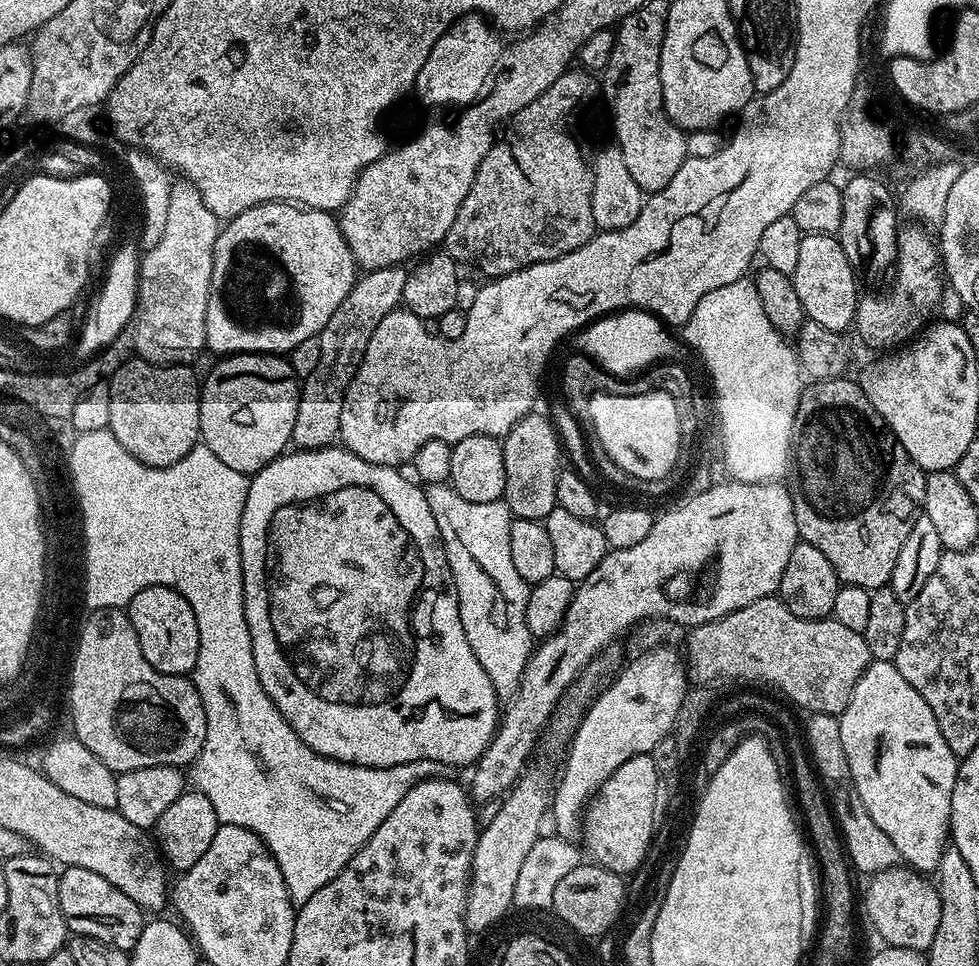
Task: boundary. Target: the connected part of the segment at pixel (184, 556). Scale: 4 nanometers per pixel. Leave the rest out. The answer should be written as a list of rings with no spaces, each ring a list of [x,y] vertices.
[[[107,428],[81,432],[80,437],[74,442],[70,460],[75,469],[80,500],[83,501],[84,516],[87,516],[88,600],[91,600],[92,605],[105,605],[106,607],[123,609],[134,598],[134,594],[138,590],[142,590],[146,586],[166,586],[173,588],[175,592],[182,594],[182,598],[186,598],[186,602],[190,602],[190,606],[196,615],[198,634],[200,635],[198,662],[196,669],[190,674],[190,679],[195,684],[198,694],[202,698],[202,706],[206,710],[206,742],[203,750],[200,751],[200,755],[191,765],[191,783],[193,780],[196,783],[193,785],[210,800],[220,824],[233,824],[234,826],[249,828],[251,832],[264,839],[264,845],[272,851],[272,856],[282,870],[282,878],[286,882],[286,890],[290,894],[293,905],[299,906],[310,902],[310,898],[314,894],[318,894],[318,890],[322,890],[322,886],[326,886],[326,882],[333,880],[348,865],[350,858],[354,858],[354,854],[358,854],[358,850],[362,850],[362,846],[366,846],[366,842],[372,837],[374,830],[378,830],[378,826],[382,826],[382,822],[386,822],[390,810],[394,810],[394,806],[398,806],[398,802],[402,802],[402,798],[406,798],[406,794],[412,787],[418,782],[441,775],[441,765],[435,764],[433,760],[417,760],[415,764],[371,768],[357,764],[344,764],[341,760],[331,760],[318,755],[313,748],[306,746],[306,742],[302,742],[302,738],[298,738],[298,734],[288,725],[286,718],[278,710],[278,706],[274,706],[270,694],[266,694],[266,690],[256,673],[252,639],[250,638],[250,630],[246,626],[244,579],[242,578],[242,558],[240,557],[240,523],[242,522],[244,503],[250,483],[249,477],[245,473],[234,470],[231,466],[226,466],[226,462],[221,462],[218,454],[214,454],[214,450],[210,450],[202,442],[195,444],[190,450],[190,454],[186,454],[186,458],[174,462],[174,466],[151,468],[142,462],[138,462],[138,458],[134,458],[134,454],[127,452],[118,442],[118,438],[114,438],[114,434],[109,432]]]

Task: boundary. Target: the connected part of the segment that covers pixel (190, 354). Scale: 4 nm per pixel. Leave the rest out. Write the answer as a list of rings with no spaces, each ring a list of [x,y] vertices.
[[[187,182],[173,183],[171,188],[166,193],[166,207],[162,212],[162,219],[164,225],[160,231],[158,238],[158,246],[147,249],[143,253],[140,261],[140,285],[136,291],[136,315],[134,323],[131,325],[134,330],[134,342],[136,343],[135,355],[141,360],[148,360],[151,364],[188,364],[201,351],[205,351],[206,345],[204,339],[206,338],[206,306],[210,298],[210,282],[212,281],[212,267],[214,266],[214,246],[216,239],[222,227],[220,217],[216,216],[210,210],[210,206],[206,206],[206,202],[202,198],[202,194],[196,187]]]

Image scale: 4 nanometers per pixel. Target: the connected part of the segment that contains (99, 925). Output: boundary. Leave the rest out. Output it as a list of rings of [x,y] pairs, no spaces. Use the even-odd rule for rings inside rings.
[[[65,867],[59,873],[60,885],[58,898],[64,921],[68,923],[69,933],[78,936],[98,938],[115,948],[131,950],[138,942],[138,934],[142,934],[146,923],[146,913],[139,908],[118,886],[110,886],[102,874],[94,874],[94,870]]]

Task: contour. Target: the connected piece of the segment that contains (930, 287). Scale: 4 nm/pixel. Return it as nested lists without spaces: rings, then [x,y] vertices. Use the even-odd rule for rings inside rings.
[[[912,222],[909,228],[901,227],[896,263],[891,273],[892,285],[888,292],[880,292],[877,296],[861,295],[857,299],[854,332],[872,348],[892,350],[909,343],[924,331],[939,307],[941,295],[946,288],[946,277],[937,241],[933,237],[931,240],[923,230],[916,222]]]

